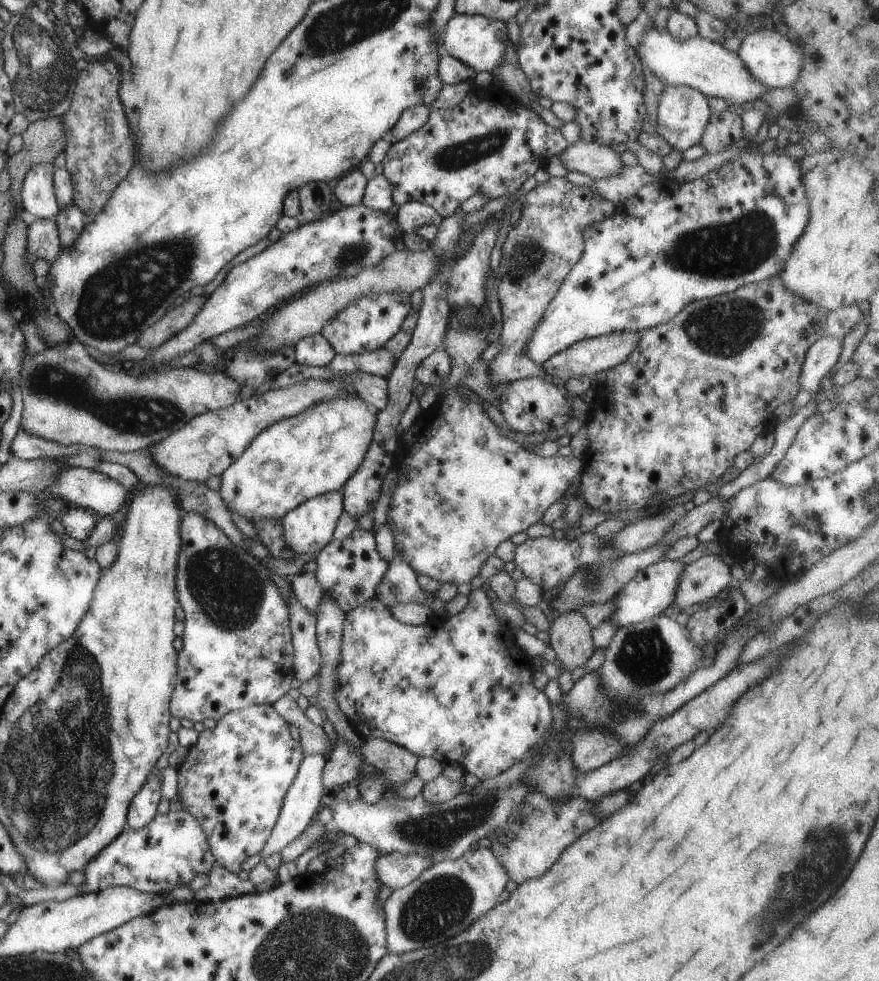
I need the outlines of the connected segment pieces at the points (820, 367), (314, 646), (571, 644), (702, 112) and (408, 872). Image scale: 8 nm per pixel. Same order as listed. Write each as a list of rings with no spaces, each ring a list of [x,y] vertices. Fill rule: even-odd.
[[[829,335],[821,336],[809,345],[798,376],[801,389],[807,390],[813,396],[821,378],[837,362],[837,357],[841,352],[841,345],[842,342],[839,337]]]
[[[291,593],[287,602],[292,645],[294,677],[305,682],[321,666],[321,653],[316,637],[316,614],[305,608]]]
[[[578,610],[557,615],[545,637],[560,661],[560,669],[572,671],[589,660],[594,651],[591,630]]]
[[[665,85],[656,106],[655,132],[665,140],[672,149],[683,152],[690,146],[698,144],[707,124],[710,110],[703,93],[684,85]]]
[[[389,853],[379,855],[374,862],[375,876],[379,884],[395,890],[415,880],[431,863],[420,855]]]

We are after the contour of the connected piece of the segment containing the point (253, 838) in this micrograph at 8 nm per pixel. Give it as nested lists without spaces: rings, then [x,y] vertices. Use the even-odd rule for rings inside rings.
[[[251,705],[243,707],[242,709],[229,711],[216,720],[214,728],[204,729],[198,734],[197,742],[195,742],[191,748],[188,748],[185,760],[176,767],[177,796],[179,796],[181,804],[183,804],[182,810],[192,814],[192,816],[196,818],[196,821],[200,822],[206,834],[215,865],[220,871],[229,870],[229,872],[237,874],[237,872],[240,871],[239,866],[241,866],[241,862],[243,862],[247,856],[258,853],[263,848],[263,845],[266,843],[266,838],[275,824],[276,818],[280,813],[280,808],[282,807],[283,795],[287,788],[289,788],[291,781],[295,778],[299,763],[303,757],[300,742],[291,738],[288,726],[289,725],[275,712],[275,709],[271,705]]]

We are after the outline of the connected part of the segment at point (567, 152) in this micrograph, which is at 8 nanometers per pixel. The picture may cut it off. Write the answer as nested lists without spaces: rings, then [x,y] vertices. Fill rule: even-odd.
[[[581,139],[557,155],[568,171],[581,172],[595,180],[612,177],[624,166],[620,154],[611,147]]]

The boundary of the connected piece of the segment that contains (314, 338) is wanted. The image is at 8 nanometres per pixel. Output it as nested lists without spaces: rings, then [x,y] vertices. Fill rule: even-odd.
[[[321,333],[304,336],[294,344],[294,362],[308,367],[325,367],[336,355]]]

